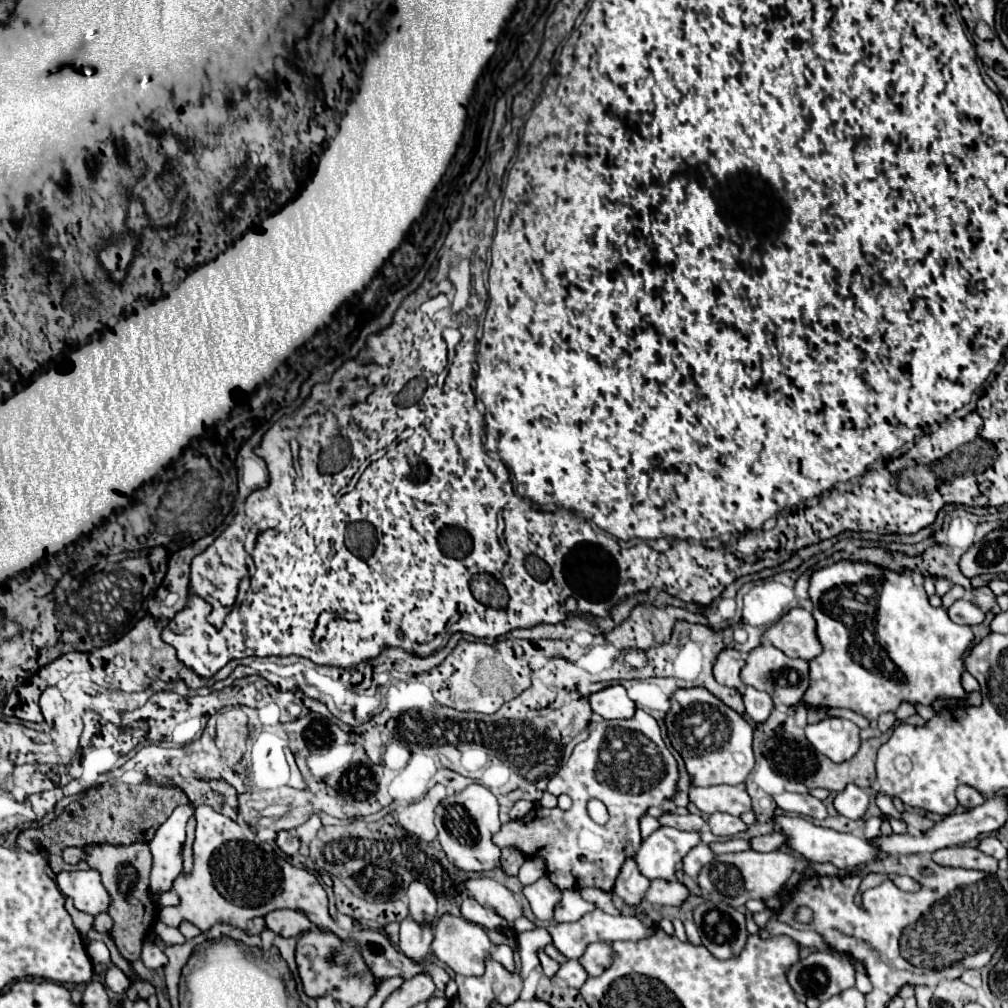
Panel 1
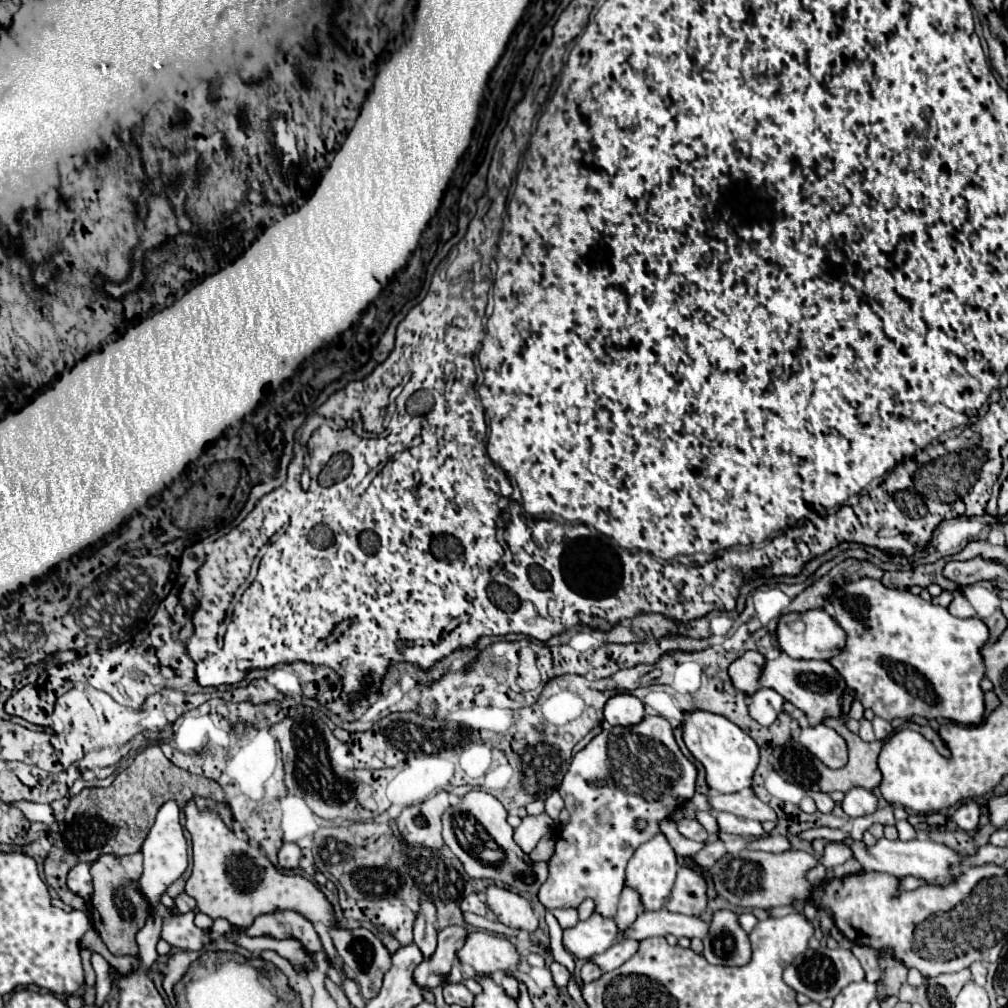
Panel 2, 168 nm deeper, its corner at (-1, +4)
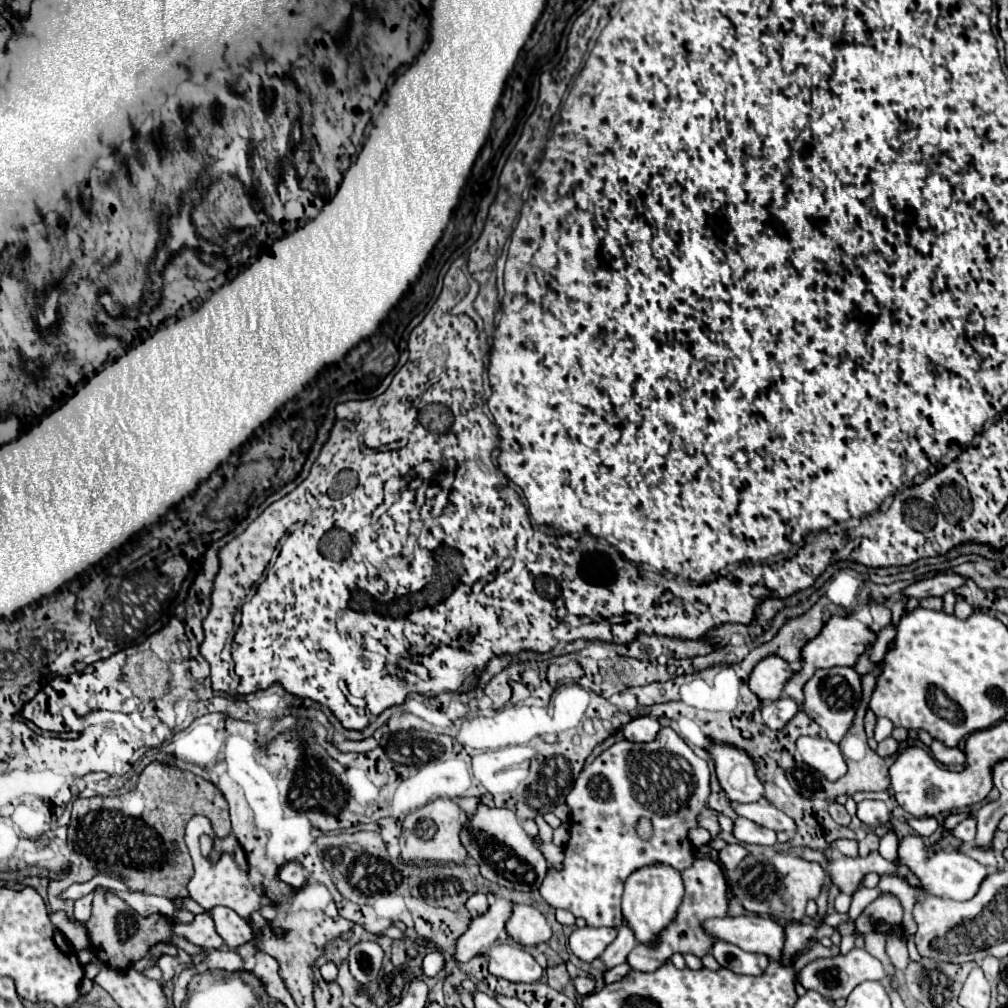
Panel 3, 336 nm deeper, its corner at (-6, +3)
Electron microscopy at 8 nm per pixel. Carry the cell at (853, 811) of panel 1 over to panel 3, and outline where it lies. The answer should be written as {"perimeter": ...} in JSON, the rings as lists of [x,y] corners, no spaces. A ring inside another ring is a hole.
{"perimeter":[[[862,800],[858,802],[856,816],[866,824],[866,826],[880,826],[890,820],[890,812],[882,800]]]}

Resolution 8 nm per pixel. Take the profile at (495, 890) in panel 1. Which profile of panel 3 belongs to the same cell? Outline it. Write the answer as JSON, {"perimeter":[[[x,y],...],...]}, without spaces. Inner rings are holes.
{"perimeter":[[[514,904],[512,916],[506,922],[506,932],[510,938],[522,946],[536,946],[550,940],[550,926],[540,910],[528,904]]]}

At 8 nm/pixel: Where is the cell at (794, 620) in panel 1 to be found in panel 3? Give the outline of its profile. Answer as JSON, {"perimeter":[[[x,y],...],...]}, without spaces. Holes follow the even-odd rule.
{"perimeter":[[[832,616],[824,628],[820,630],[820,634],[812,640],[808,640],[802,648],[802,662],[804,666],[794,674],[794,684],[802,686],[808,676],[816,670],[816,668],[832,668],[832,666],[854,666],[858,656],[866,650],[868,642],[874,642],[876,634],[872,630],[868,630],[866,624],[850,618],[850,616]]]}

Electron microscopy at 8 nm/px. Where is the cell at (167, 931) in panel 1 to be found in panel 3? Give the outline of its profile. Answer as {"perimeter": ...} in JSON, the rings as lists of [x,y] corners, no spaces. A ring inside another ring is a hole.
{"perimeter":[[[198,914],[198,916],[194,916],[194,920],[188,922],[188,924],[174,920],[172,932],[174,932],[174,936],[184,938],[184,940],[188,940],[188,942],[204,948],[206,952],[224,946],[224,940],[222,940],[222,936],[216,932],[214,920],[212,920],[208,914]]]}

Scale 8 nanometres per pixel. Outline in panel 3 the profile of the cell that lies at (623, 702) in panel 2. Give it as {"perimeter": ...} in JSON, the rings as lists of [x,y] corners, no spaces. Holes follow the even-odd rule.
{"perimeter":[[[638,716],[622,726],[624,738],[632,742],[650,742],[658,730],[660,730],[660,724],[652,716]]]}

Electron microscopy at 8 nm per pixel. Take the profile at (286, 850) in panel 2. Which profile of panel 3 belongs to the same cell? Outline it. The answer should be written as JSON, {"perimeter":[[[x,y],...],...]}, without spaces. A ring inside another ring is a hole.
{"perimeter":[[[286,862],[286,864],[280,868],[280,878],[282,878],[286,884],[294,886],[294,888],[302,888],[304,882],[306,882],[306,872],[304,872],[304,868],[302,868],[300,864],[296,864],[296,862]]]}

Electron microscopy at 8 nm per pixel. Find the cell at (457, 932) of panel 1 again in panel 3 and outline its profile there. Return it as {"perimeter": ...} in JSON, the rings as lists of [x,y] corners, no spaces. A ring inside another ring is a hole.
{"perimeter":[[[494,944],[486,952],[488,972],[512,982],[536,982],[542,976],[540,964],[522,946]]]}

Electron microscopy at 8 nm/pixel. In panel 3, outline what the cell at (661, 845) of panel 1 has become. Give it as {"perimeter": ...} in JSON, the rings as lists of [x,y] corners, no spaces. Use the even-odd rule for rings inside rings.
{"perimeter":[[[656,862],[652,866],[642,866],[634,870],[624,884],[622,914],[624,914],[624,920],[632,926],[636,940],[642,944],[652,944],[660,934],[660,930],[664,930],[664,926],[668,926],[674,920],[676,910],[682,902],[682,896],[684,896],[682,876],[670,864]]]}

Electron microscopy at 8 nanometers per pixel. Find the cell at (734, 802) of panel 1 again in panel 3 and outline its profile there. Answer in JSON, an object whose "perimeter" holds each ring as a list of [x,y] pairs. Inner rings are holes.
{"perimeter":[[[760,798],[756,802],[750,802],[750,804],[732,804],[734,812],[738,816],[744,816],[764,828],[770,828],[774,832],[794,832],[796,830],[796,824],[792,822],[790,816],[786,816],[782,810],[778,810],[776,806],[772,806],[766,798]]]}

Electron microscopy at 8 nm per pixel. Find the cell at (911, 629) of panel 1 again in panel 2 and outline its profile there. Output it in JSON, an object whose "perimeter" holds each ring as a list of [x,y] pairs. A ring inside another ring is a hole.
{"perimeter":[[[875,579],[849,583],[841,591],[835,591],[829,601],[837,623],[843,625],[847,633],[847,645],[831,659],[831,665],[841,673],[847,689],[857,691],[857,699],[865,709],[871,709],[885,721],[893,721],[897,717],[907,719],[913,715],[925,719],[941,717],[955,721],[957,725],[979,725],[983,721],[985,699],[979,683],[985,677],[985,663],[981,649],[989,641],[989,629],[981,619],[953,617],[941,605],[923,601],[907,589],[887,589]]]}

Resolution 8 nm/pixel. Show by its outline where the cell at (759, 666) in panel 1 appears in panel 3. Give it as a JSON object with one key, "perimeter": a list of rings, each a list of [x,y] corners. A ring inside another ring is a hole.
{"perimeter":[[[848,666],[818,668],[816,674],[804,684],[802,690],[804,690],[804,708],[808,718],[812,718],[832,742],[840,742],[852,726],[852,718],[862,698],[860,676],[854,672],[854,668]]]}

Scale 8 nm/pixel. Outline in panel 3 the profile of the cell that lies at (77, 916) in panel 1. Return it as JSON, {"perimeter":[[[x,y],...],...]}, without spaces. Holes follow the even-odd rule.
{"perimeter":[[[52,912],[49,918],[75,951],[90,946],[87,929],[82,923],[70,921],[64,912]]]}

